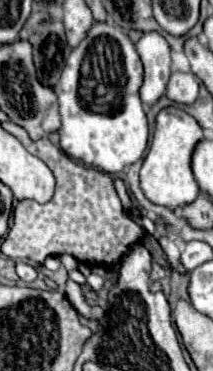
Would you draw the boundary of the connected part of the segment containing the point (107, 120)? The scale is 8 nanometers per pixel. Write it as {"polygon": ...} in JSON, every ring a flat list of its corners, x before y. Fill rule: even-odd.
{"polygon":[[94,21,82,43,74,47,70,57,66,59,66,67,56,87,62,117,62,127,58,131,62,151,72,159,82,161,84,165,100,169,110,175,116,175,124,169,124,165,142,159,148,145,148,119,144,113,142,99,138,95,140,87,142,87,142,61,138,59,136,45,130,41,128,33,122,31,122,27,114,27,114,23]]}

